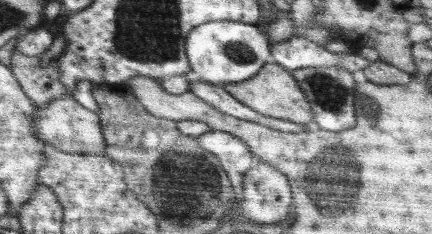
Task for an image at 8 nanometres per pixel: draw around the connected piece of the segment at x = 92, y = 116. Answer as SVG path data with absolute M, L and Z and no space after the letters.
M67 93L62 98L55 98L46 106L35 106L33 127L38 138L68 154L110 155L110 139L104 138L104 123L101 121L101 114L88 110L88 107L76 102L72 94Z

